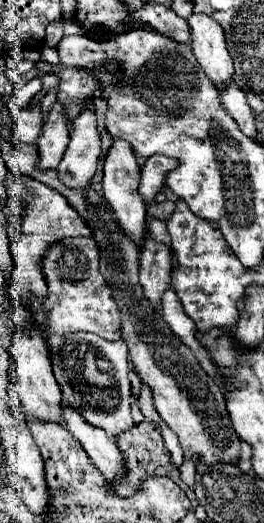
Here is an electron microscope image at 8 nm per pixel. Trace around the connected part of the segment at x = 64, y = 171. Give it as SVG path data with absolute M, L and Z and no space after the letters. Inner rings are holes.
M89 102L71 126L71 142L57 168L59 180L71 188L85 188L97 170L101 156L101 136L95 122L95 106Z

